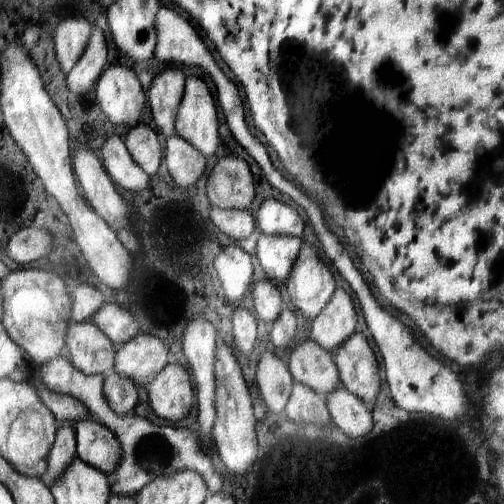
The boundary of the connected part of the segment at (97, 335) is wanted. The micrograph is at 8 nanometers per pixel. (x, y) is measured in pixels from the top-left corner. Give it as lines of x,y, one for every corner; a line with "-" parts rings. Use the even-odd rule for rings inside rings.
92,320
70,323
66,351
66,358
84,374
106,375
115,368
115,345

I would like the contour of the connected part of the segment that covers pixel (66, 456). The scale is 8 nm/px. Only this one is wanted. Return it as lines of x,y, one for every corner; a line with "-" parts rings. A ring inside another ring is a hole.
71,421
59,422
58,436
47,458
47,471
40,478
49,488
74,458
76,449
74,424

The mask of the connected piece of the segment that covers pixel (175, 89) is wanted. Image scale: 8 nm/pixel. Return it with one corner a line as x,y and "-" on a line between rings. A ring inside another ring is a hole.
170,66
161,67
150,84
148,104
154,122
166,138
175,134
174,119
183,92
184,74
180,70
172,70

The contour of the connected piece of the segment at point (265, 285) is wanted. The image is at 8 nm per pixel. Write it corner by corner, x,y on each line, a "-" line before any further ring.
268,278
252,284
254,310
261,322
272,326
282,310
280,291

